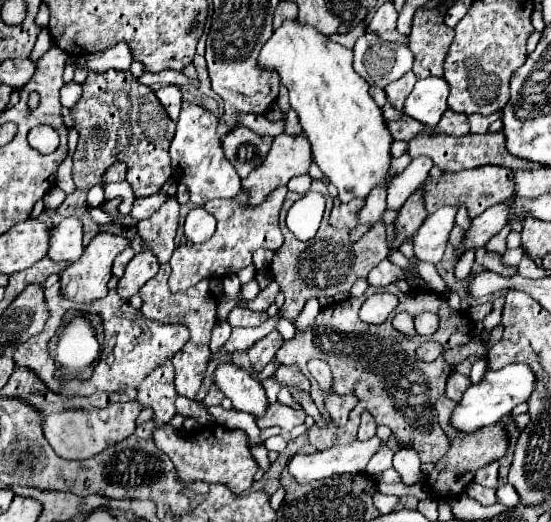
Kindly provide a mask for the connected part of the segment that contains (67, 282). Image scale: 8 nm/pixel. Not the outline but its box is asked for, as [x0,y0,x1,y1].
[59,232,129,302]

